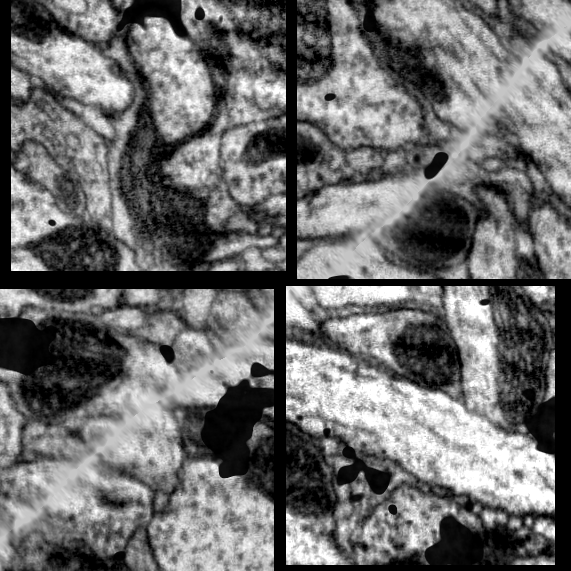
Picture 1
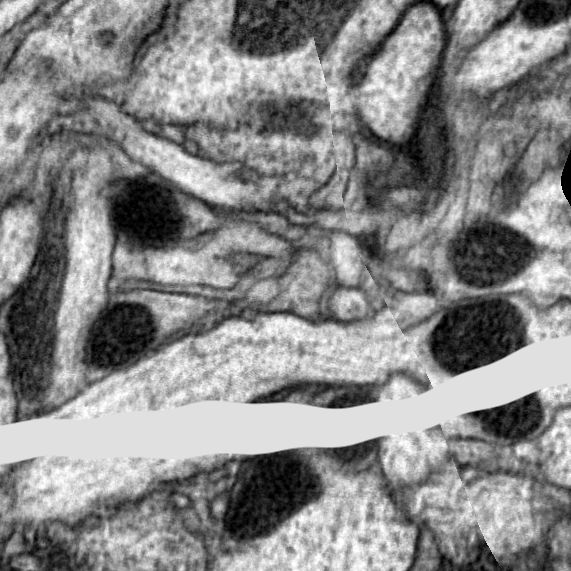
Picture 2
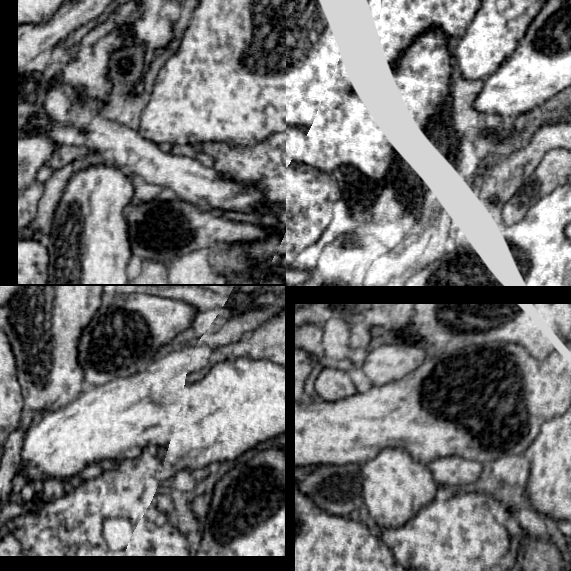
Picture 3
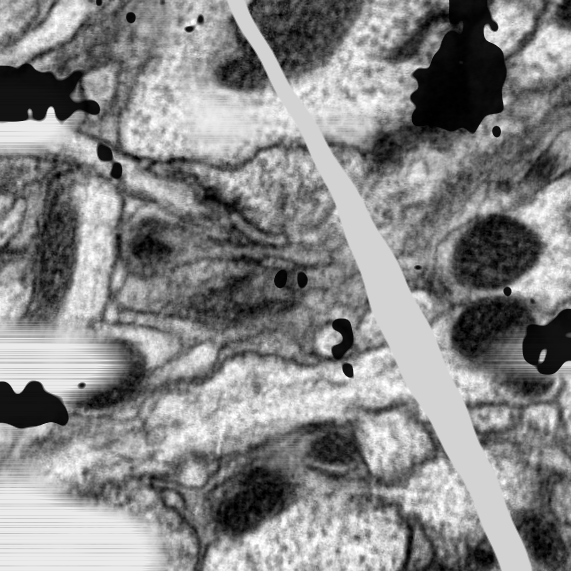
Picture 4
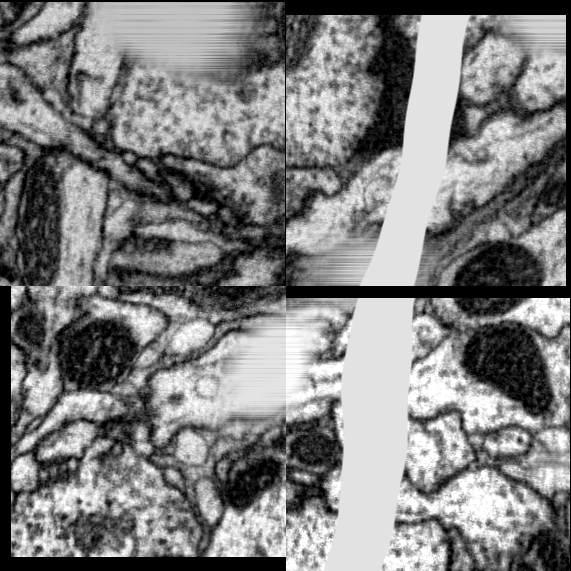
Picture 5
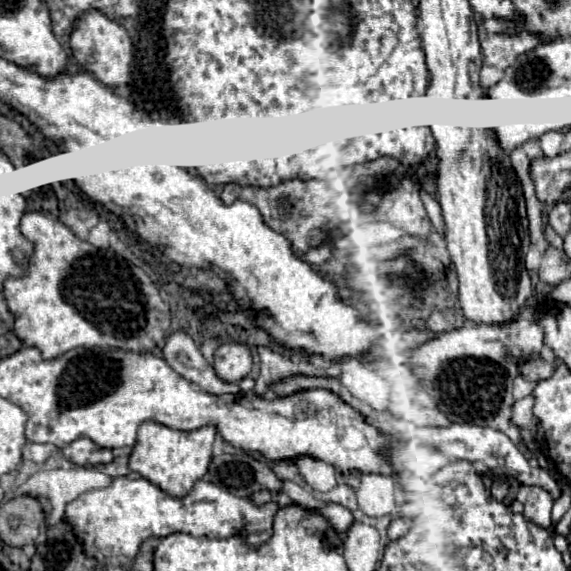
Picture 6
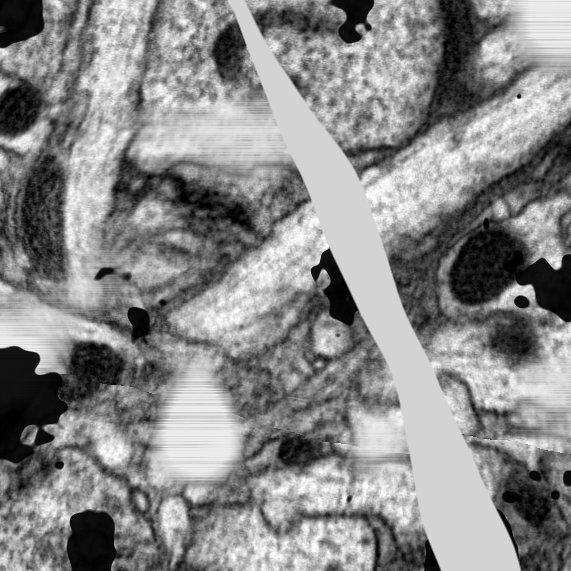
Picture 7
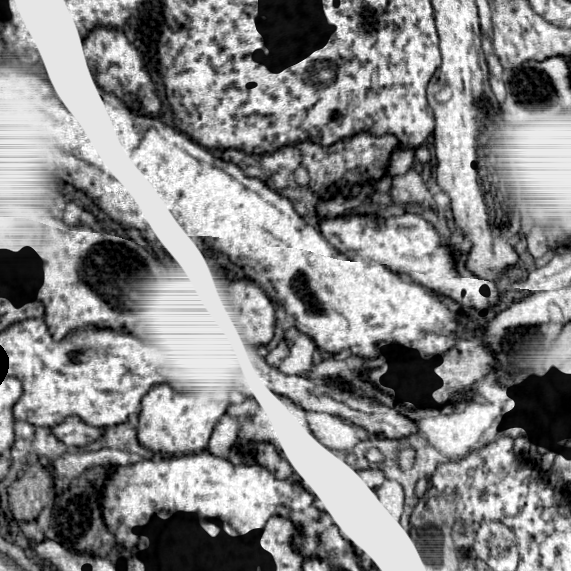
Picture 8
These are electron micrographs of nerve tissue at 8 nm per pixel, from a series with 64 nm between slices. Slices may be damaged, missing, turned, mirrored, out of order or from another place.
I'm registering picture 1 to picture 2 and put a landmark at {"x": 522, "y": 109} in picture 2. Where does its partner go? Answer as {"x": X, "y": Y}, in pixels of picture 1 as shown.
{"x": 50, "y": 117}

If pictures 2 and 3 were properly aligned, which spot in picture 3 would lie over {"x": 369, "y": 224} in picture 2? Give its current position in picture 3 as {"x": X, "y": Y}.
{"x": 349, "y": 259}

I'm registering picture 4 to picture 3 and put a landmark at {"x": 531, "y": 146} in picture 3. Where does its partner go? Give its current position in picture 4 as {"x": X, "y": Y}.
{"x": 544, "y": 128}

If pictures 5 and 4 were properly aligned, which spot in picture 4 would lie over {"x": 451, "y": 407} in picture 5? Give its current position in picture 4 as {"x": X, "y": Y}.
{"x": 405, "y": 397}

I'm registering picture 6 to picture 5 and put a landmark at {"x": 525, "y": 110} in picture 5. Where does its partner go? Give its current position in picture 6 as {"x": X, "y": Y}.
{"x": 64, "y": 84}

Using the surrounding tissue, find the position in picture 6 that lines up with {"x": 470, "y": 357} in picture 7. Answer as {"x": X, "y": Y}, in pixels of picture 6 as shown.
{"x": 132, "y": 394}

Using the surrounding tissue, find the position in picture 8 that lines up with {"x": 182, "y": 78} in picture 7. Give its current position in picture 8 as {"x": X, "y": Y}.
{"x": 405, "y": 52}

